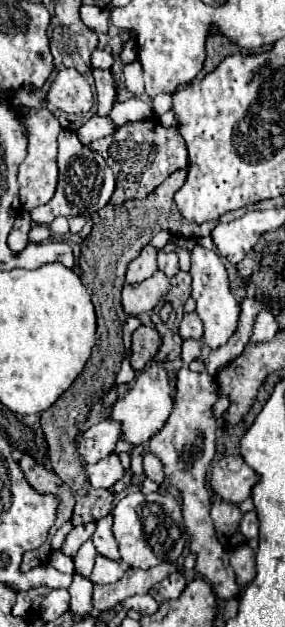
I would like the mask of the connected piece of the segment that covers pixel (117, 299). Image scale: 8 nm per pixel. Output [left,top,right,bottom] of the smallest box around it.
[41,169,239,525]

